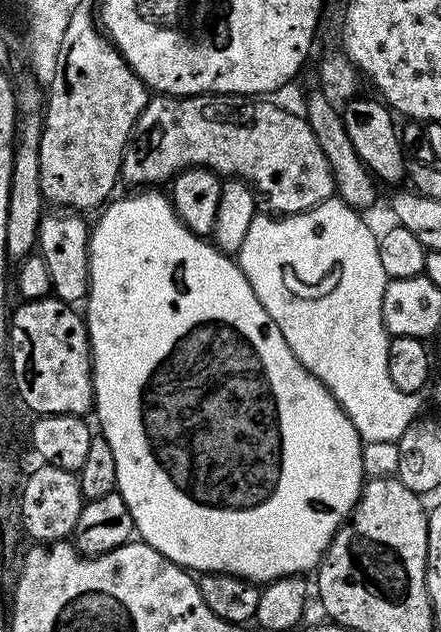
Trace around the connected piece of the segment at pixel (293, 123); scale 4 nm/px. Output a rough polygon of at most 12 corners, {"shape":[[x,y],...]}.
{"shape":[[265,97],[150,98],[120,182],[189,167],[278,216],[334,198],[309,122]]}

